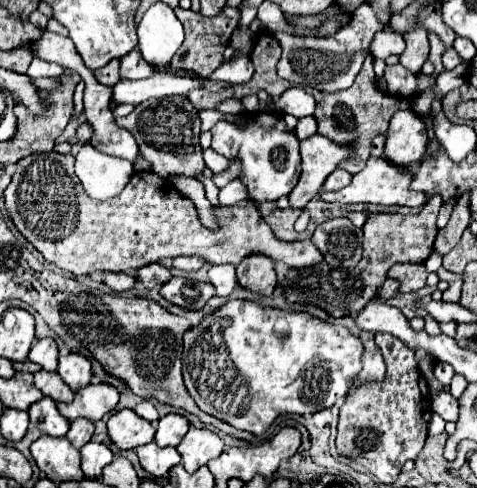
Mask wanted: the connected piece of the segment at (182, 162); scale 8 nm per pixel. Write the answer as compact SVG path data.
M166 96L166 98L152 98L138 104L128 116L116 118L120 128L126 128L138 142L142 156L150 162L152 172L158 176L170 174L186 174L192 178L200 178L206 164L202 158L200 148L200 118L198 110L186 96Z

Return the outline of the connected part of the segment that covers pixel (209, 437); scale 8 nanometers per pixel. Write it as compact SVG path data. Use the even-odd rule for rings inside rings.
M190 426L182 442L178 444L178 452L182 454L182 464L188 472L198 470L200 466L208 464L208 460L216 458L224 450L224 440L208 430L208 428L196 428Z

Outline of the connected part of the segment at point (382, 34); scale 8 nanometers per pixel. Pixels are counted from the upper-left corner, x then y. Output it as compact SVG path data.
M384 28L374 34L370 48L372 48L374 58L388 58L390 54L402 54L406 48L406 42L398 32Z

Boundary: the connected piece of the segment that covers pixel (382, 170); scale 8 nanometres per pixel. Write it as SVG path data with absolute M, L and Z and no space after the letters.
M370 158L366 168L354 174L352 182L336 192L322 192L322 200L336 202L336 204L352 204L352 202L372 202L372 204L404 204L404 206L422 206L428 200L428 194L424 192L412 192L410 182L414 178L414 166L394 166L386 158Z

